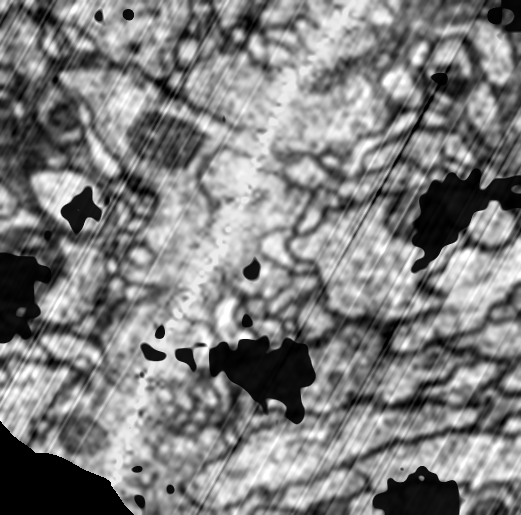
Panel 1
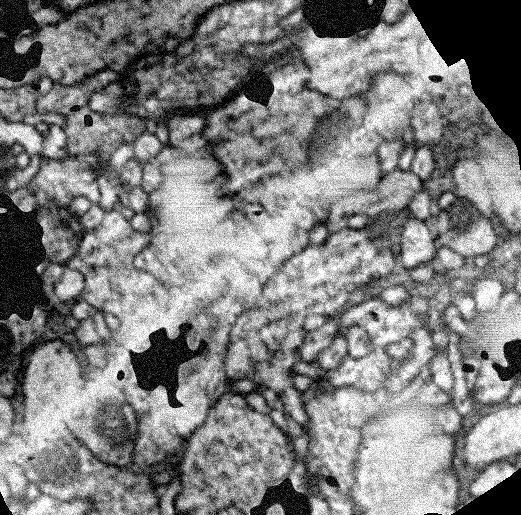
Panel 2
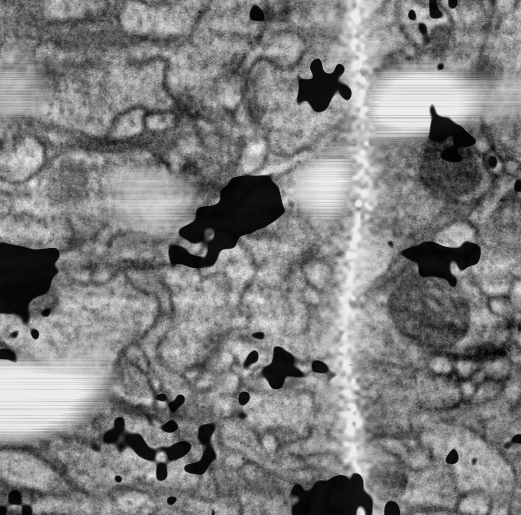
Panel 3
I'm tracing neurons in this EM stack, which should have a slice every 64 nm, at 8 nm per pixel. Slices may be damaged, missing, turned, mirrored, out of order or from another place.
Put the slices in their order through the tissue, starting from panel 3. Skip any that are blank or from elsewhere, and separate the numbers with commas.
3, 1, 2

